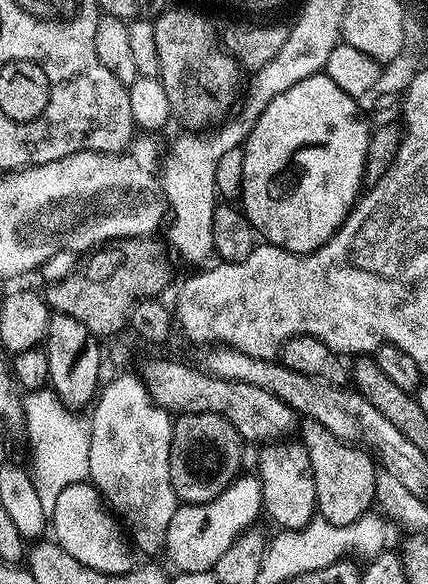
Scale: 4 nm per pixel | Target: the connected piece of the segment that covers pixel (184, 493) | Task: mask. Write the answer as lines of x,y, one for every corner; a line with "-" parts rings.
181,413
172,422
172,442
170,443
170,483
174,487
177,498
181,502
197,505
198,503
206,503
210,499
214,499
219,493
224,492
228,488
228,484
235,481
241,472
240,460
244,457
244,448
246,442
243,437
238,435
238,431
228,422
221,413

